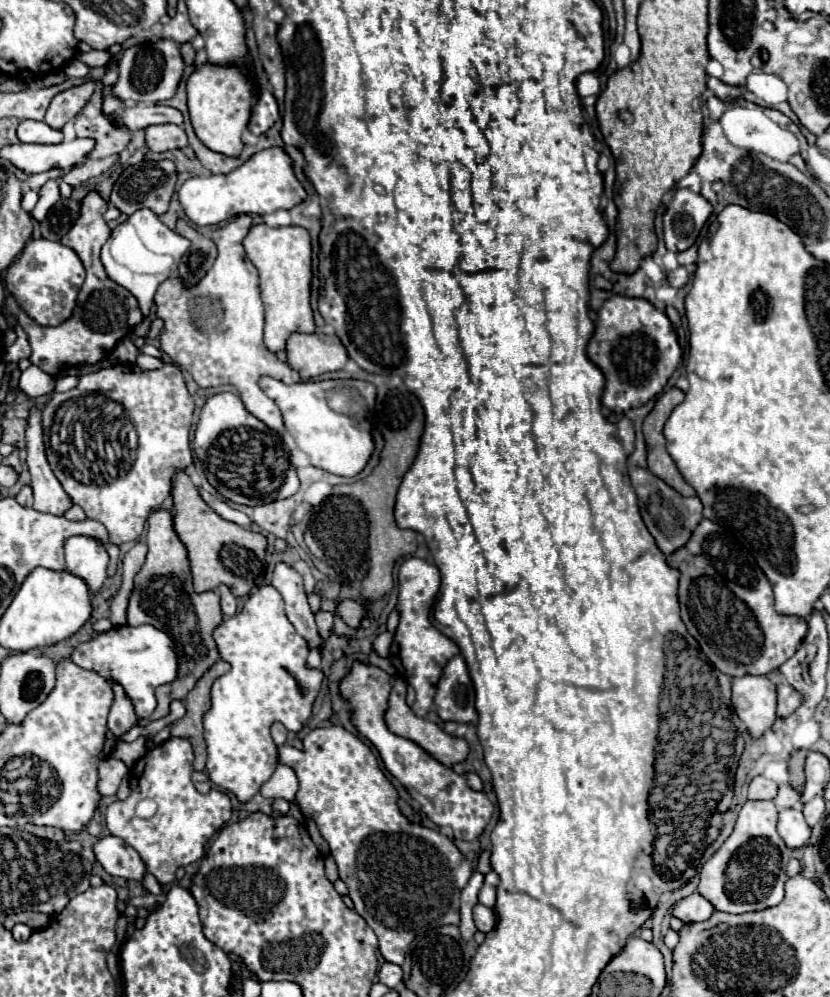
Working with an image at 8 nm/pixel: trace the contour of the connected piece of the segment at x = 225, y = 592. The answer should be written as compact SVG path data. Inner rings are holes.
M220 585L220 587L218 587L218 593L220 593L220 597L222 597L222 613L224 613L226 617L232 617L232 615L236 613L236 607L238 607L236 597L230 593L230 589L228 589L226 585Z

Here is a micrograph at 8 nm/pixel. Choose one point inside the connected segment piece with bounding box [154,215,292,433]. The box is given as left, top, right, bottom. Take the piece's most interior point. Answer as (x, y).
(218, 339)

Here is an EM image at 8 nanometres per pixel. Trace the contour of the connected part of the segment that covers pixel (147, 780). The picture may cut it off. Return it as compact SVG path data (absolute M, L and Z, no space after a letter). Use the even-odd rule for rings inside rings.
M170 737L162 745L148 749L146 755L130 769L130 797L114 801L106 809L106 825L110 833L134 847L138 855L142 855L148 873L152 873L162 885L174 881L174 871L178 867L186 867L192 861L202 859L206 843L232 817L232 803L224 791L210 791L208 795L196 791L192 783L192 761L194 751L186 737ZM146 797L152 797L158 805L152 819L136 817L136 805Z

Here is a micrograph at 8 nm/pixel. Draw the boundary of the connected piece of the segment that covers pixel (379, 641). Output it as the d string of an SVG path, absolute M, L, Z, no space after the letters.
M385 631L378 635L374 639L374 651L378 653L378 655L382 655L382 657L388 657L390 654L390 647L393 641L393 634Z

